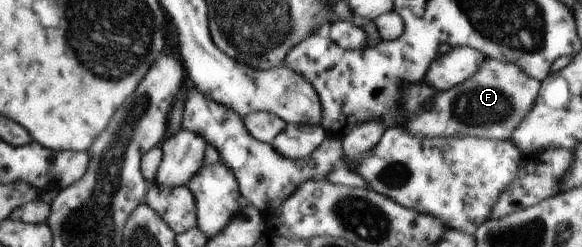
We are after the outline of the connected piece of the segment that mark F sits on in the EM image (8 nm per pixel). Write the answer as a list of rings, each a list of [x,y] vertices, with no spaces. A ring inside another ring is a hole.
[[[485,57],[479,69],[466,81],[435,96],[416,113],[403,128],[423,138],[480,137],[496,141],[508,140],[513,130],[532,110],[539,97],[541,81],[529,77],[511,62]]]

